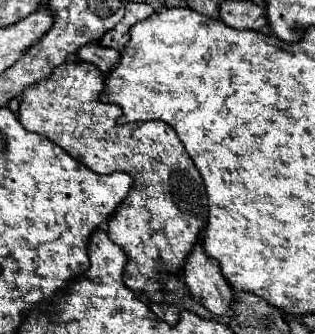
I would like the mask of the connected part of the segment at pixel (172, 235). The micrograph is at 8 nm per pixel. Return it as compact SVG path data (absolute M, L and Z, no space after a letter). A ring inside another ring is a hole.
M89 62L63 64L55 68L49 78L37 84L39 92L23 92L19 120L29 132L49 138L93 172L127 172L133 176L135 186L131 186L127 198L111 216L107 234L127 256L127 264L123 270L125 286L133 292L145 290L149 300L163 302L163 296L157 294L161 290L161 286L157 284L157 276L159 272L177 272L185 264L185 258L191 248L197 244L199 234L207 224L207 192L203 186L203 178L195 168L193 160L189 158L177 132L161 120L139 122L137 126L119 128L117 118L121 116L121 108L101 104L99 100L103 84L105 78L101 70L97 70L97 66Z

